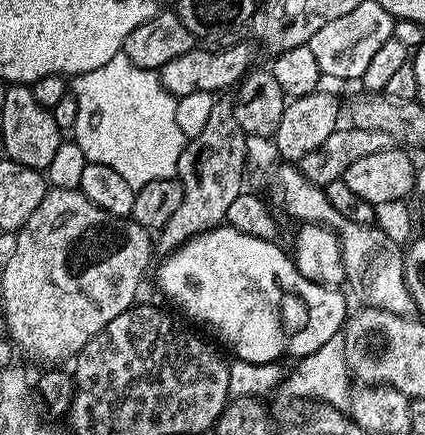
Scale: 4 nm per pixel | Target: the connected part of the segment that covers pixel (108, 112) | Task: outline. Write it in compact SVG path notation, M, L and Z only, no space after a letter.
M123 53L113 56L93 72L74 75L73 93L77 100L77 124L73 140L85 152L88 163L113 168L126 184L138 188L153 180L174 178L179 172L183 147L189 139L177 128L177 98L165 89L154 70L142 70Z

